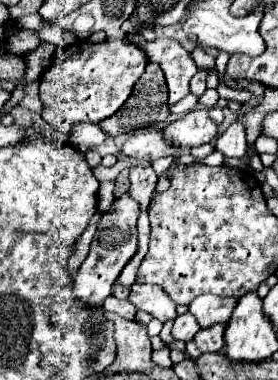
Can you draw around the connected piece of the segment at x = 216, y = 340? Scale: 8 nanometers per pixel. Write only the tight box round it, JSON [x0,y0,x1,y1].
[186,324,224,360]

